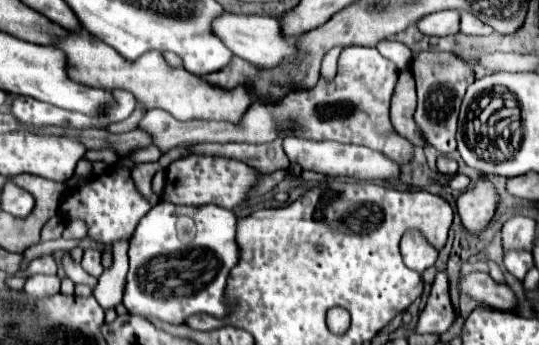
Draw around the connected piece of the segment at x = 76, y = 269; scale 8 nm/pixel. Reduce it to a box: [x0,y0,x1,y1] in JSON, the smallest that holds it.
[62,251,96,287]

